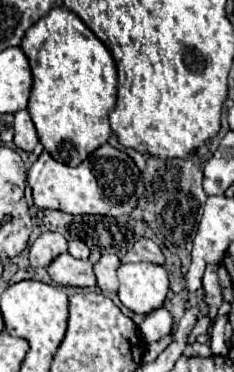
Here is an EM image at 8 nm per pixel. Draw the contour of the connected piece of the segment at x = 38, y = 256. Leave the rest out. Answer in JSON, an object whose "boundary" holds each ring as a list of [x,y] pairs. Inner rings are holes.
{"boundary":[[[45,232],[29,248],[31,266],[33,268],[49,266],[51,260],[55,256],[59,256],[61,252],[67,252],[67,240],[61,234],[57,234],[57,232]]]}

